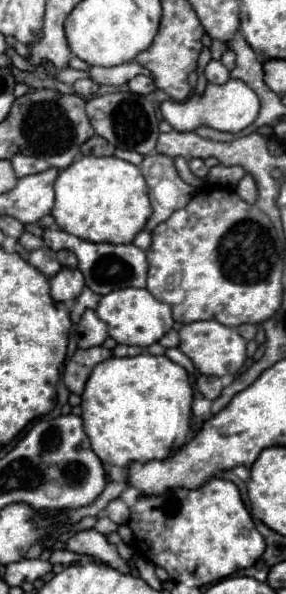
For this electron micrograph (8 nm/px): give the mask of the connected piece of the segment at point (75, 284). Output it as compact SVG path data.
M63 268L59 274L55 274L51 280L51 296L55 298L55 302L69 302L69 300L75 300L83 286L85 286L85 280L83 280L83 274L81 270L67 270Z

